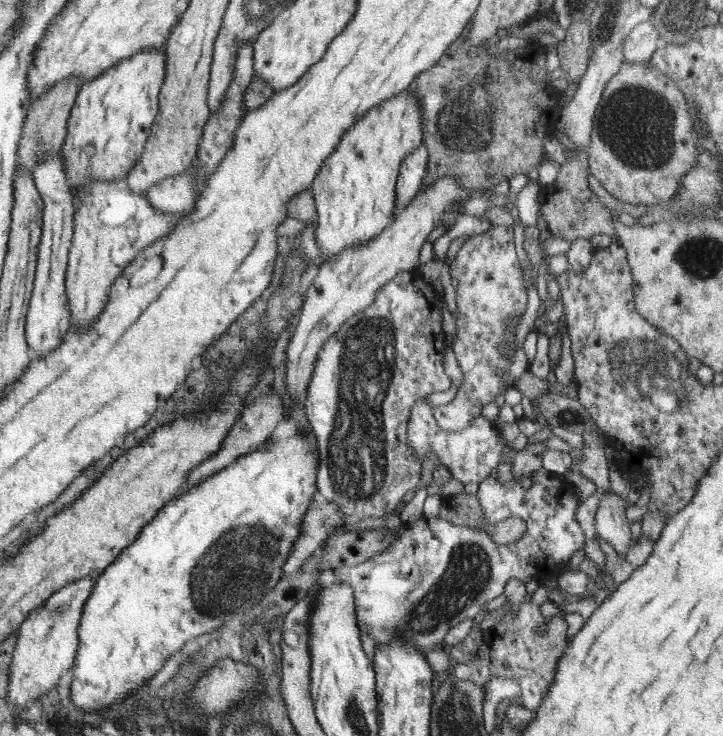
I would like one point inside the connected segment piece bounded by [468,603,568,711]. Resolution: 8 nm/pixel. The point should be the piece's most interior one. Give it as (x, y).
(514, 649)

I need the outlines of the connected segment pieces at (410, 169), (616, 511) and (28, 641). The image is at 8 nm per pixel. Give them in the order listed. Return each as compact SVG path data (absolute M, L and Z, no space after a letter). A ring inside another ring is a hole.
M420 144L402 163L397 186L397 211L408 205L419 194L427 176L429 154L424 144Z
M612 490L600 496L595 514L596 538L606 540L622 558L633 545L625 502Z
M86 576L53 592L43 606L36 608L19 627L6 694L11 710L19 708L21 714L23 710L29 711L36 698L59 686L64 674L71 670L79 650L79 626L83 608L94 594L95 580L96 578Z

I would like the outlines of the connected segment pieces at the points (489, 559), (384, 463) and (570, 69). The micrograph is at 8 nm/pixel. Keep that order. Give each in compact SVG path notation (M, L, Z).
M543 468L531 475L532 484L525 490L521 483L512 479L500 483L495 477L488 477L479 482L478 497L484 513L486 526L502 522L506 518L518 516L526 522L524 536L514 544L494 544L492 538L482 529L470 528L465 521L452 524L452 520L440 517L421 517L416 523L410 523L398 534L398 540L384 550L382 554L354 566L338 566L333 570L336 581L346 581L355 589L355 607L360 631L367 632L376 645L396 641L408 641L418 646L443 646L448 630L463 620L478 619L478 614L486 612L487 605L498 598L507 588L512 577L528 582L530 577L539 580L559 578L564 571L564 564L570 556L584 548L584 532L578 526L576 510L578 504L572 494L564 492L562 474L553 474Z
M396 275L390 283L386 283L381 288L375 298L375 302L370 307L366 307L358 315L348 319L347 323L336 332L336 335L323 345L323 349L318 355L318 361L306 398L302 403L306 417L311 422L311 432L319 441L318 494L340 507L340 511L344 513L345 525L348 527L353 527L360 520L370 518L370 516L376 518L392 516L392 512L396 512L396 508L400 508L400 504L404 504L404 501L408 502L417 489L420 489L420 484L424 484L424 456L418 456L416 450L412 450L410 440L412 411L414 411L414 407L419 403L419 400L423 400L424 397L428 397L433 393L447 391L450 388L450 380L448 380L448 376L444 374L444 368L442 368L442 354L445 352L446 336L444 336L444 330L442 330L441 310L438 310L436 304L432 304L424 296L422 288L416 286L414 276Z
M589 20L574 22L568 26L564 40L556 47L560 66L569 74L569 82L576 83L587 69L589 62L588 50L592 47L592 31L590 31Z

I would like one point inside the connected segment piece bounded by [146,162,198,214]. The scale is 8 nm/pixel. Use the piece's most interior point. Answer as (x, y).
(176, 194)

